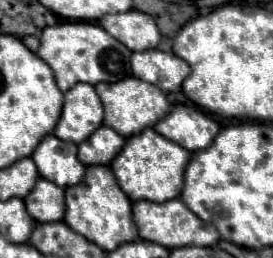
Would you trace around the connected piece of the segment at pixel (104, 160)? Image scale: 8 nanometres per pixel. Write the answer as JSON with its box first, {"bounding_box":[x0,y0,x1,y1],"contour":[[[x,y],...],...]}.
{"bounding_box":[79,126,125,166],"contour":[[[101,126],[99,130],[95,130],[85,142],[79,144],[79,160],[85,166],[93,166],[93,164],[111,164],[111,160],[121,152],[125,144],[125,138],[119,136],[113,128]]]}

